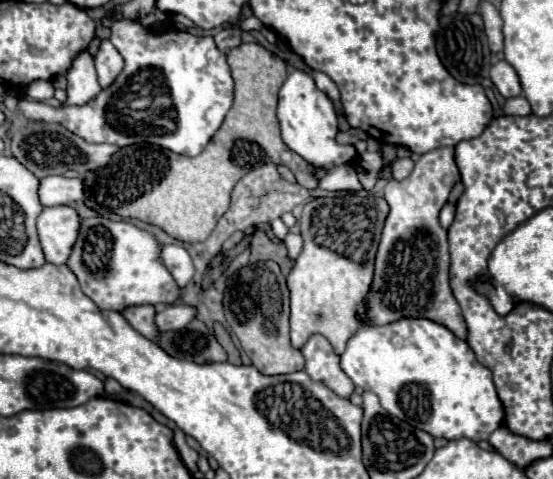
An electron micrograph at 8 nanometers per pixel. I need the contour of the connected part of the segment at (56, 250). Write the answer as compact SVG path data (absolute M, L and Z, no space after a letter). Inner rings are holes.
M68 205L46 207L38 217L38 237L46 261L62 265L68 261L80 229L80 217L76 209Z

